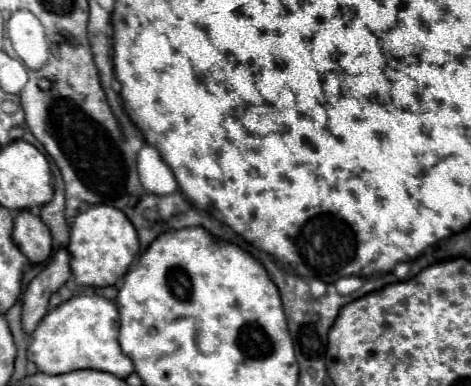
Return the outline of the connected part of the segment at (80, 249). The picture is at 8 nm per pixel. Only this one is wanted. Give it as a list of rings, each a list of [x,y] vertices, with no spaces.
[[[108,204],[88,206],[74,218],[67,246],[70,266],[78,288],[84,286],[118,286],[140,250],[138,234],[126,214]]]

